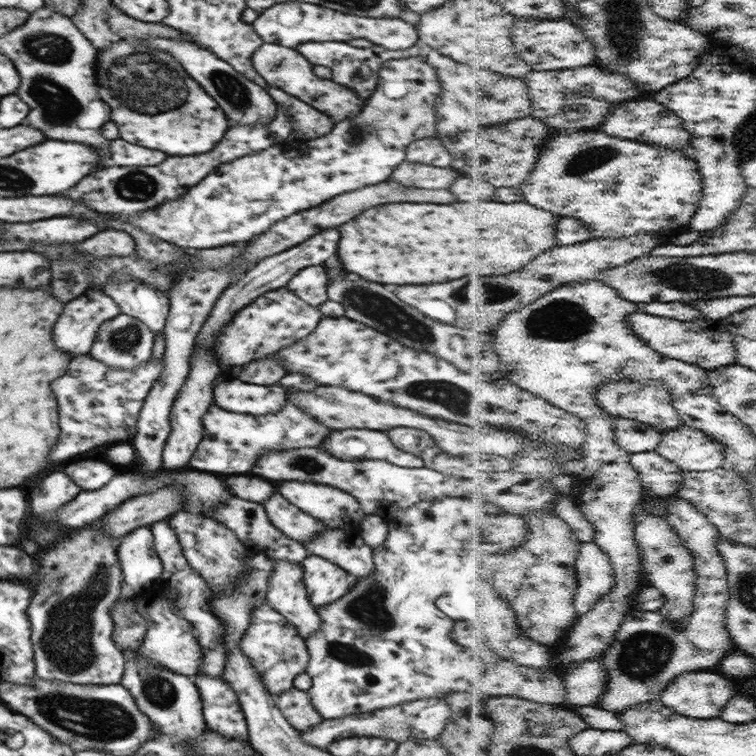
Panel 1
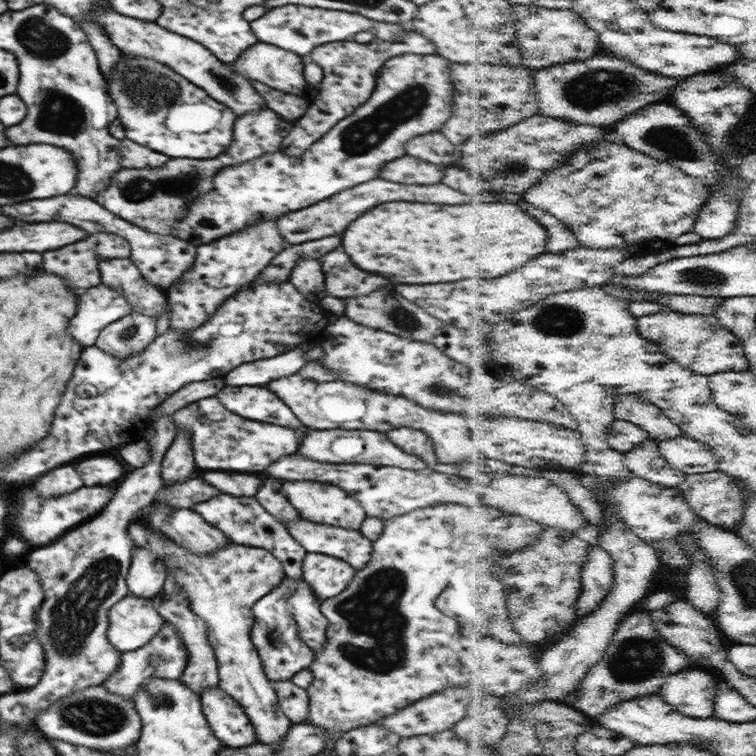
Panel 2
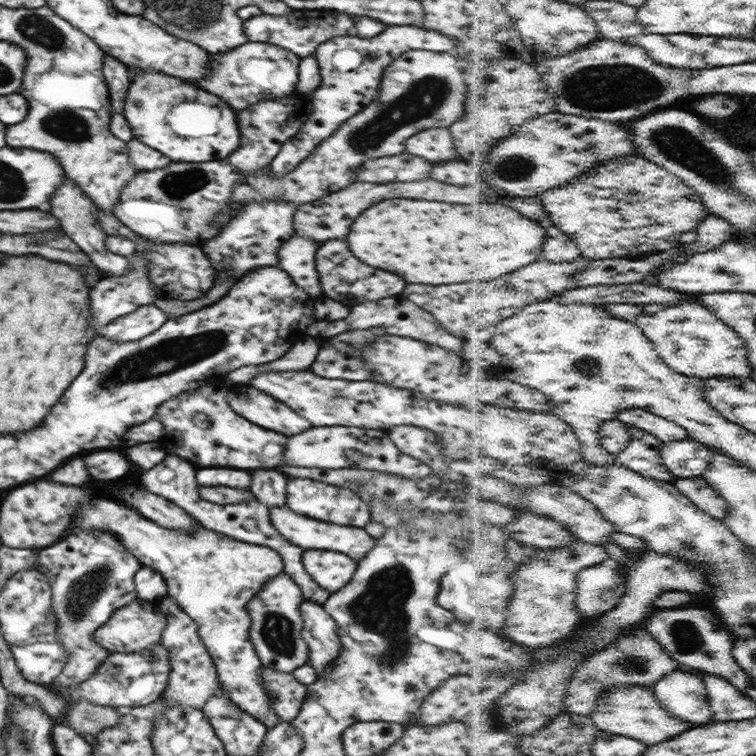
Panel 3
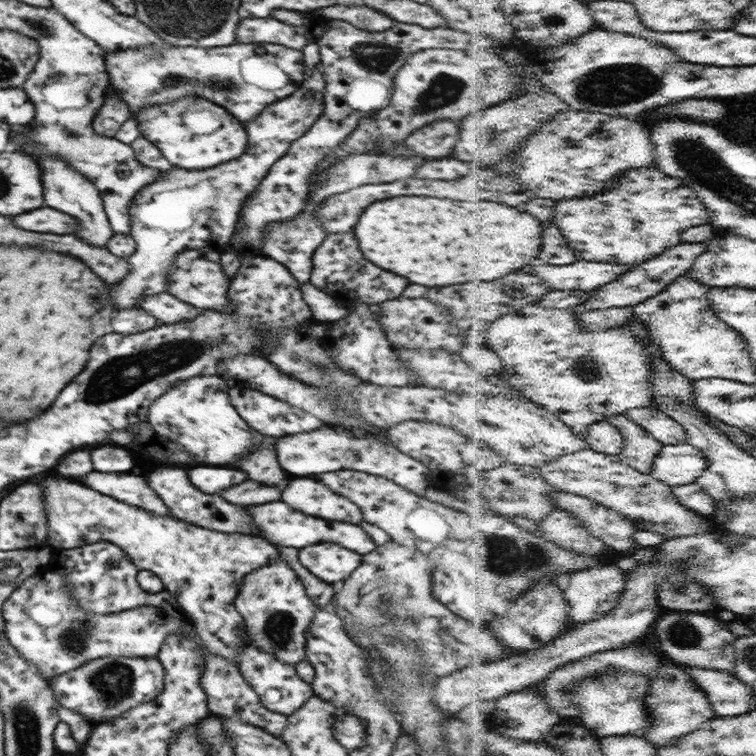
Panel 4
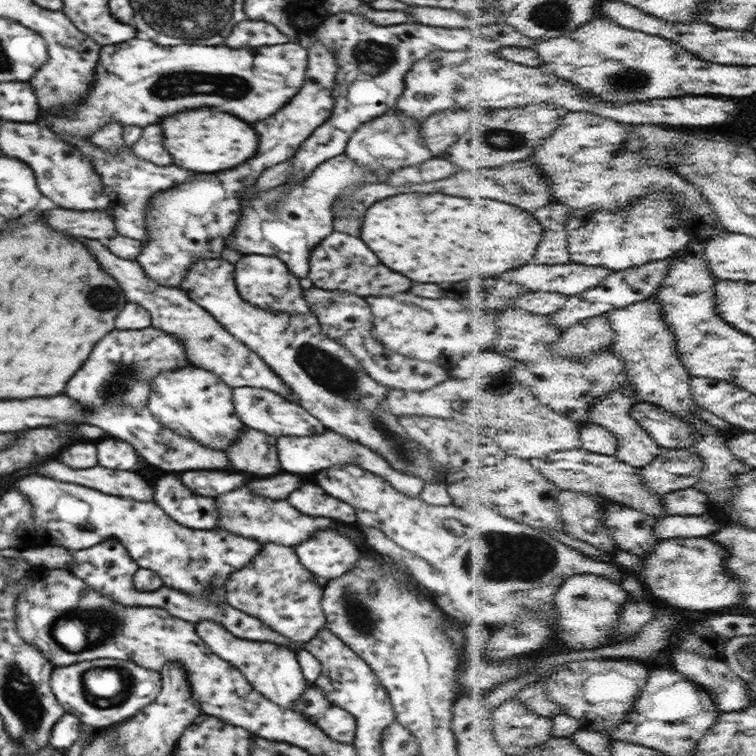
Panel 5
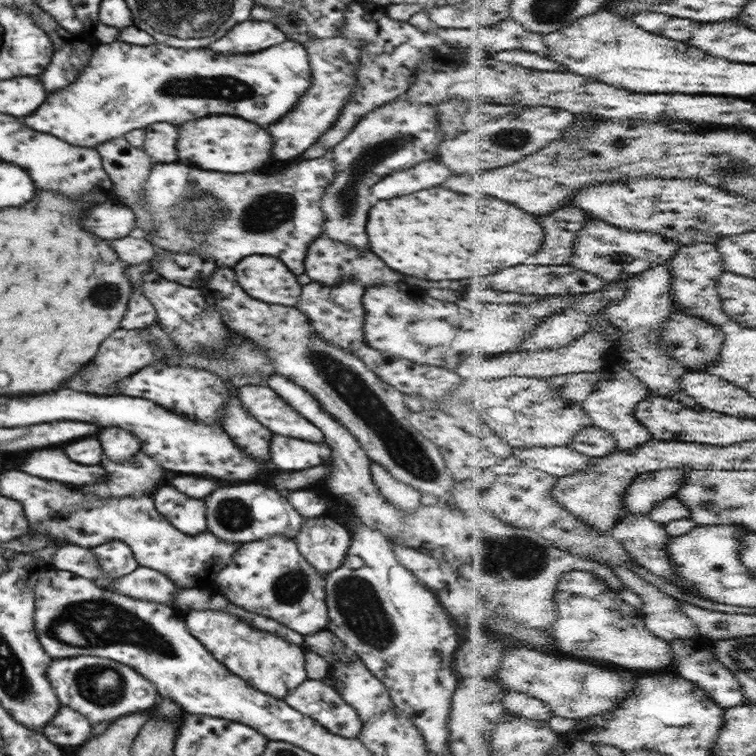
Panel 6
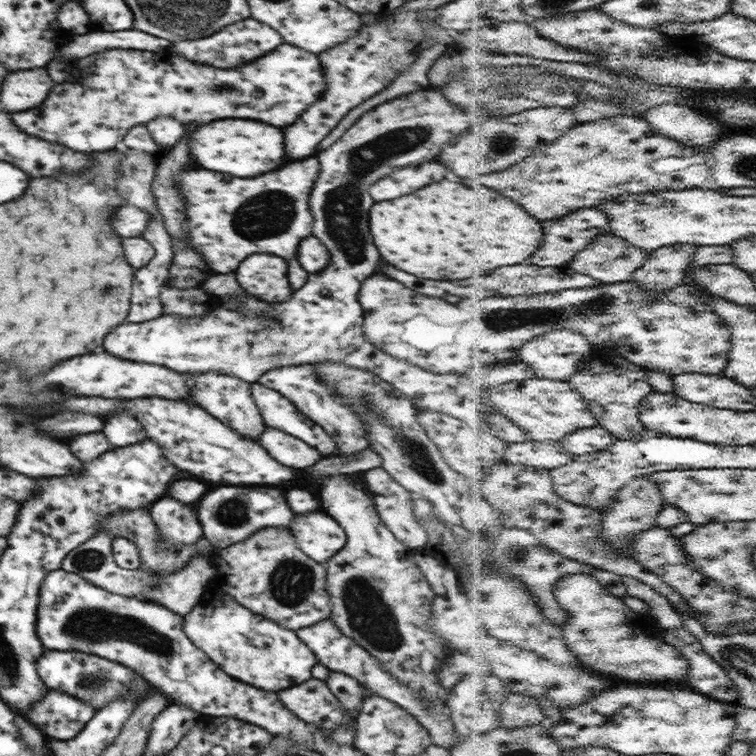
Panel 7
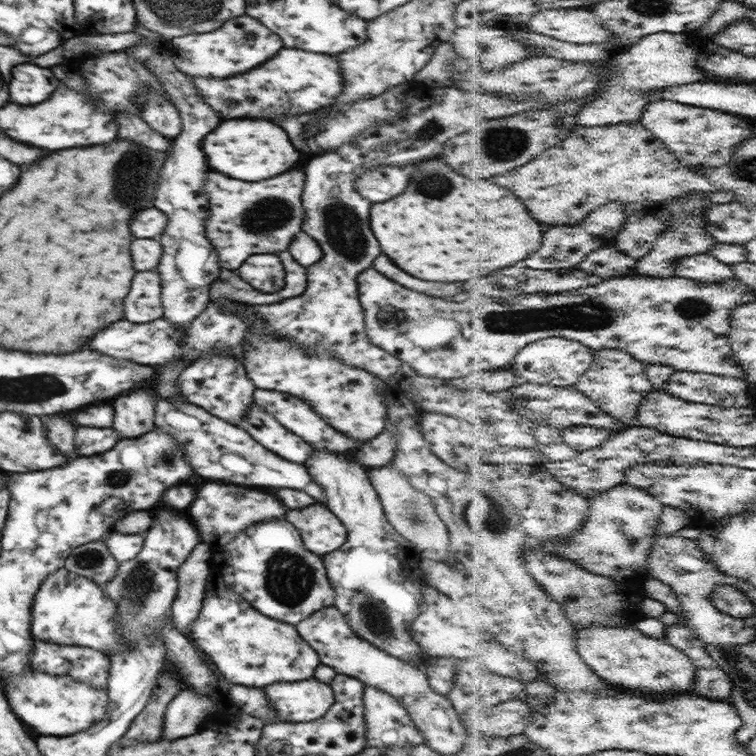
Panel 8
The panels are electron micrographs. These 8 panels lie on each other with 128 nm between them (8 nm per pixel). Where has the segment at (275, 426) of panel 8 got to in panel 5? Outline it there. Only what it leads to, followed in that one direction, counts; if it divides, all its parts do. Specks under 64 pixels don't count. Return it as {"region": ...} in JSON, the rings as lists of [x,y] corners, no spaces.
{"region":[[[326,430],[318,436],[278,438],[278,456],[280,456],[282,470],[286,470],[290,474],[312,474],[312,472],[318,472],[318,470],[324,470],[324,468],[330,468],[336,464],[356,465],[384,479],[391,487],[409,497],[418,497],[425,484],[425,480],[418,475],[398,472],[388,464],[383,456],[367,446],[361,445],[358,441],[347,439],[344,435],[330,432],[330,430]]]}

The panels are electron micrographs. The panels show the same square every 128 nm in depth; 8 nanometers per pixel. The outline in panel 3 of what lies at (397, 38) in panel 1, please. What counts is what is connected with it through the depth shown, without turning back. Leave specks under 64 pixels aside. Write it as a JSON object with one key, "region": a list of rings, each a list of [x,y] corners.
{"region":[[[294,10],[292,14],[284,16],[270,16],[261,14],[246,20],[243,24],[244,32],[250,42],[268,42],[276,44],[280,48],[286,48],[294,52],[300,58],[306,58],[316,52],[319,44],[327,40],[334,39],[336,36],[346,36],[351,34],[355,25],[355,20],[349,14],[342,14],[338,11],[330,10]]]}

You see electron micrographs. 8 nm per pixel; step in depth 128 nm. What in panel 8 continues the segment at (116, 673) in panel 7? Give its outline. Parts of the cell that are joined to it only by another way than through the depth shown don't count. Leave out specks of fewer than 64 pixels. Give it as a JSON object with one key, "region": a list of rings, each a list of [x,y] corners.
{"region":[[[34,640],[31,656],[34,670],[57,676],[66,674],[96,689],[107,689],[111,660],[105,653],[88,647]]]}

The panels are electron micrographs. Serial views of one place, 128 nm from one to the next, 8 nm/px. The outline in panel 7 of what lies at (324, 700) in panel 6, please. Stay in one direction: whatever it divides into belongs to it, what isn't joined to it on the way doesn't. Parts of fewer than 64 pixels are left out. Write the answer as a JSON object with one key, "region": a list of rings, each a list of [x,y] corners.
{"region":[[[312,678],[306,683],[275,692],[278,700],[304,722],[314,723],[324,731],[340,728],[345,720],[344,708],[328,689],[324,680]]]}

